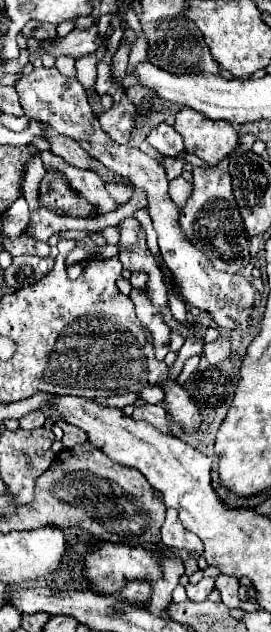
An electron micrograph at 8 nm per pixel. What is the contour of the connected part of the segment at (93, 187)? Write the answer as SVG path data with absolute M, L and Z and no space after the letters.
M42 152L40 158L46 170L60 172L68 180L70 188L76 190L82 198L86 198L98 210L98 214L106 214L118 208L118 202L106 192L104 180L100 180L96 172L70 166L66 160L60 160L60 156L52 152Z

